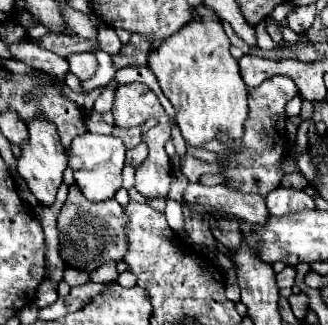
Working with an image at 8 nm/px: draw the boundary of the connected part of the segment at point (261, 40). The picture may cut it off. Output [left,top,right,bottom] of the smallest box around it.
[255,21,287,50]

